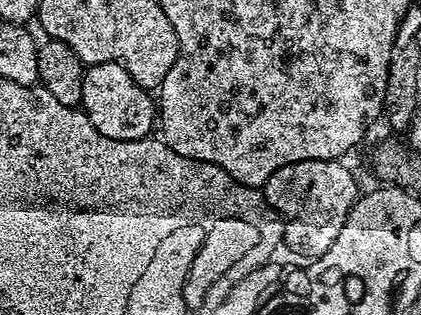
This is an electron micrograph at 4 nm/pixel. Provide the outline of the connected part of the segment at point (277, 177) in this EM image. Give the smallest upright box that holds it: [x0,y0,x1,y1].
[262,160,359,233]

